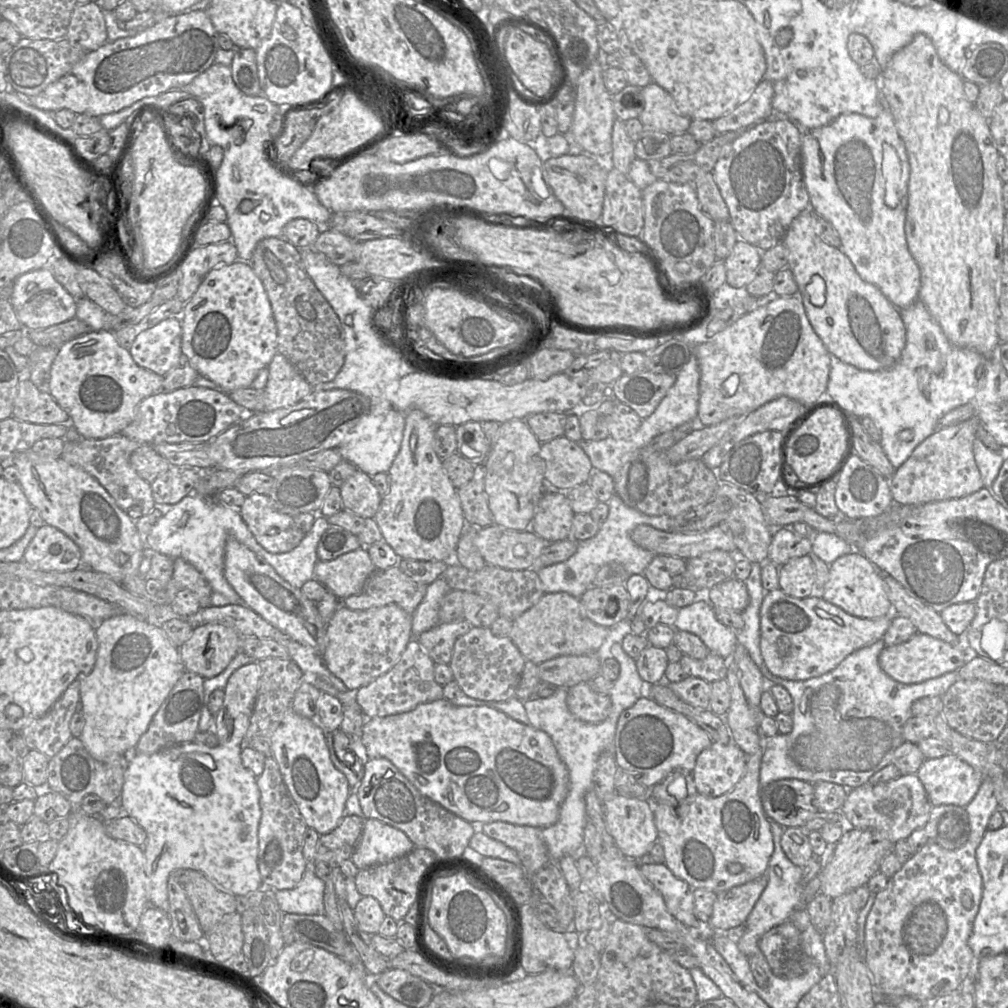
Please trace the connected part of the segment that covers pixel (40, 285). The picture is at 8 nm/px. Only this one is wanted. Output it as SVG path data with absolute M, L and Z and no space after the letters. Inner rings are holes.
M48 267L30 271L17 277L9 289L9 301L16 317L25 329L45 329L76 316L76 299L56 281Z

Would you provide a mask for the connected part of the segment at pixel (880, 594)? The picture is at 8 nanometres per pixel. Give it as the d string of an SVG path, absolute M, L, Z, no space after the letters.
M853 550L839 557L829 565L829 579L824 587L823 599L860 618L872 619L892 614L884 580L875 566L859 551Z

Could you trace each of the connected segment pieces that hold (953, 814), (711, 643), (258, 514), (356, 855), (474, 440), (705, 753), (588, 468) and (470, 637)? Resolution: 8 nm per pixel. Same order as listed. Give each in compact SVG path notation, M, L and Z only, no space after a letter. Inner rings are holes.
M956 805L933 806L928 822L913 831L906 839L912 855L927 843L936 843L946 850L962 847L970 835L969 816L964 807Z
M704 597L679 609L675 630L697 635L710 652L729 660L738 645L737 632L722 624L716 617L714 607Z
M266 494L246 496L238 509L242 519L255 537L256 541L268 552L286 553L296 548L310 531L318 513L283 514L277 511Z
M369 818L364 821L362 835L350 860L360 870L405 856L414 848L403 831Z
M469 421L456 427L456 453L471 464L484 464L490 444L481 422Z
M713 741L696 758L691 771L697 792L717 797L730 791L746 768L747 755L734 743Z
M565 436L541 443L539 456L544 463L545 482L549 488L563 494L589 482L593 473L593 466L583 449Z
M472 627L456 640L448 665L466 696L502 702L515 697L525 662L526 659L508 636L497 637L490 628Z

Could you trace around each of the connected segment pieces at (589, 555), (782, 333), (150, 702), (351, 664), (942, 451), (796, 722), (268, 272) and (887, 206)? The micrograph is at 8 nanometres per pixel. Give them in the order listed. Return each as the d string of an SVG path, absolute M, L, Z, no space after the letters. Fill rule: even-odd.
M614 493L607 502L609 513L607 519L600 525L597 534L587 540L578 541L576 552L566 561L559 562L537 571L544 593L566 592L575 598L580 598L592 586L599 569L610 562L618 562L624 566L630 575L643 574L650 562L656 556L649 550L638 546L631 538L632 531L645 524L658 530L671 531L671 517L667 515L650 516L627 506ZM571 570L574 577L567 580L566 572Z
M771 295L771 301L769 303L744 314L736 322L723 331L708 338L706 342L695 346L693 348L693 354L697 358L700 370L699 405L697 413L697 420L700 426L715 425L730 417L744 417L765 403L781 396L787 396L802 403L805 405L804 409L806 409L819 398L827 395L826 389L831 368L830 352L827 350L819 336L813 330L807 318L802 300L798 295L790 297L779 297L777 295Z
M118 613L94 625L98 641L96 662L90 674L80 674L80 701L85 725L79 737L86 751L99 762L130 754L147 731L154 715L174 685L186 671L179 648L173 645L161 626L127 613Z
M341 604L327 624L326 647L322 657L329 671L345 684L349 692L355 692L395 666L412 639L412 616L397 605L351 610Z
M976 416L956 425L937 428L916 446L907 460L888 479L894 504L920 505L962 498L983 487L973 455L973 441L980 421Z
M880 639L872 645L854 651L832 671L804 681L786 680L766 669L768 680L784 687L792 697L793 727L787 734L777 733L771 738L764 739L759 774L761 788L772 781L791 778L812 784L822 781L832 782L852 790L868 783L876 772L892 763L894 752L904 742L903 727L912 717L913 702L927 696L943 696L960 678L958 671L952 671L920 683L897 682L879 665L879 655L885 647L884 640ZM801 703L805 703L805 711L801 711Z
M283 237L260 240L249 265L262 282L277 327L277 351L300 372L311 386L330 382L345 359L345 332L341 322L307 274L301 249Z
M883 109L875 118L844 113L825 126L802 129L801 167L810 209L837 231L841 240L839 249L850 259L861 279L876 286L899 310L919 300L920 268L908 249L905 235L910 165L890 109Z

